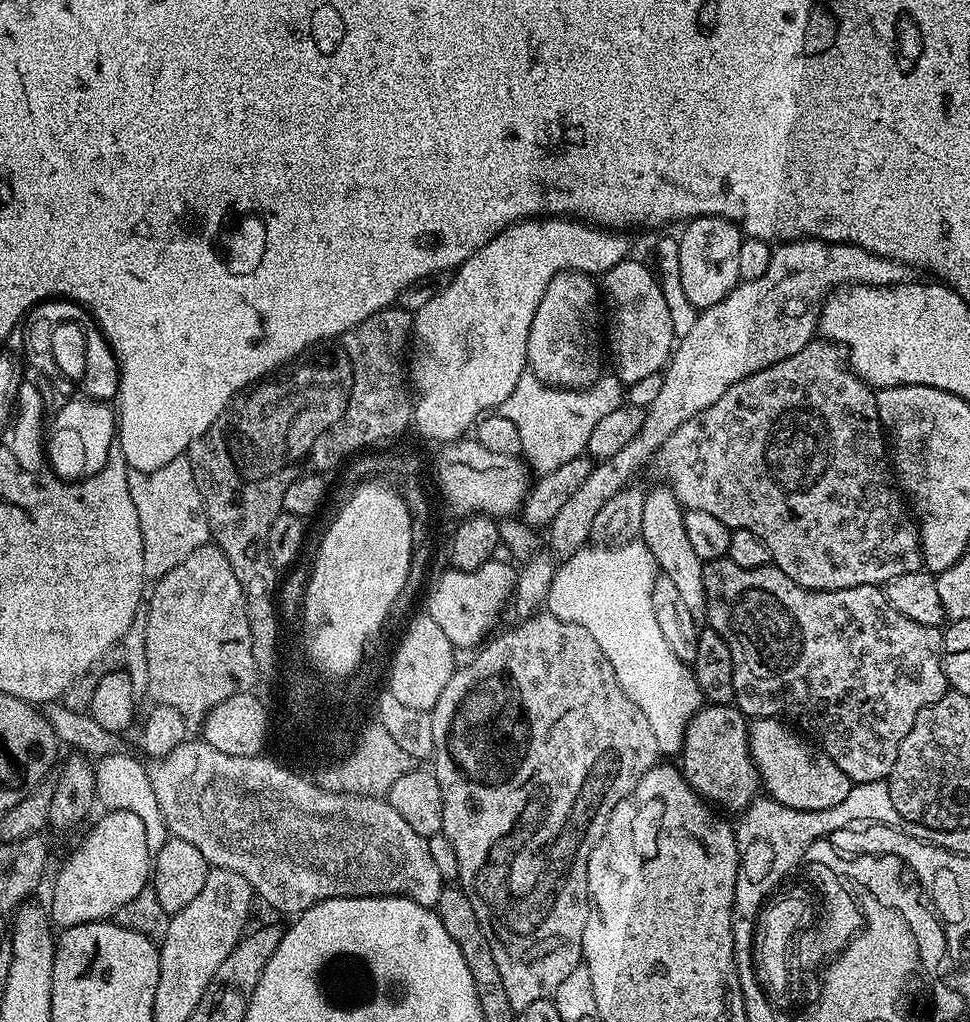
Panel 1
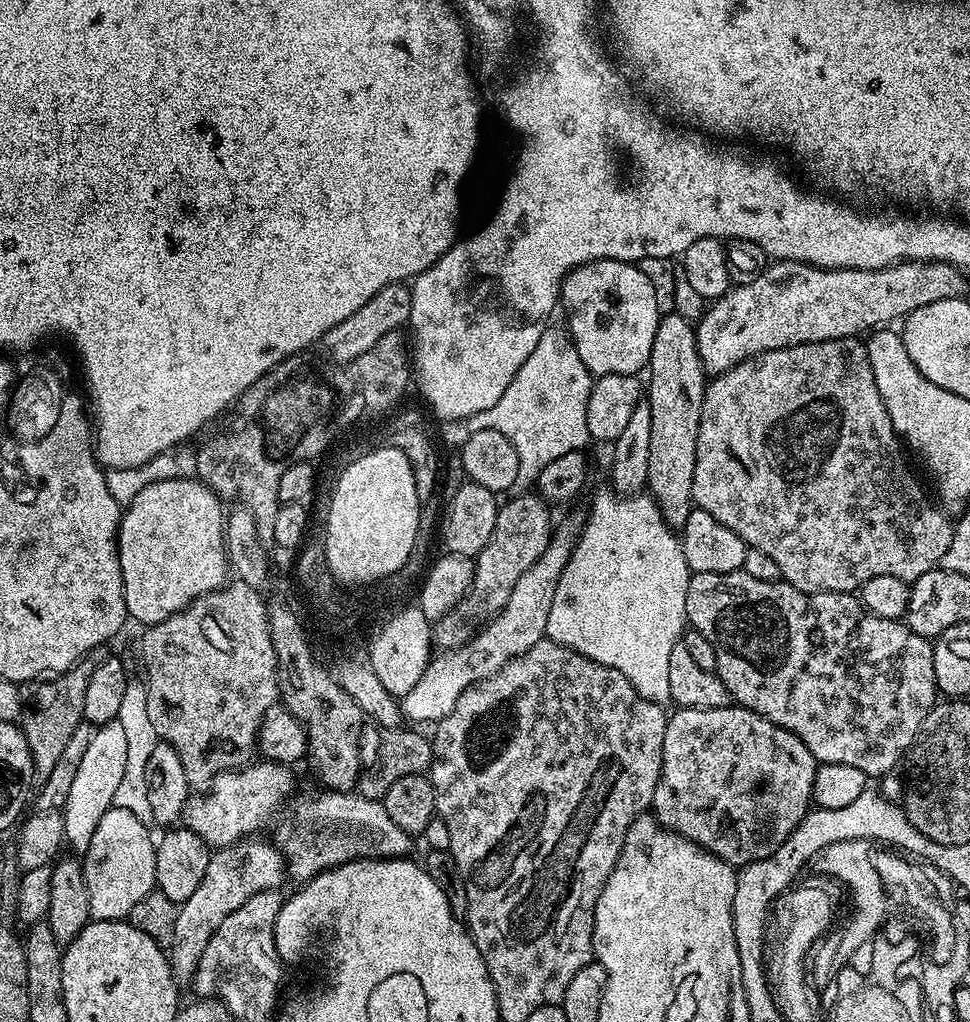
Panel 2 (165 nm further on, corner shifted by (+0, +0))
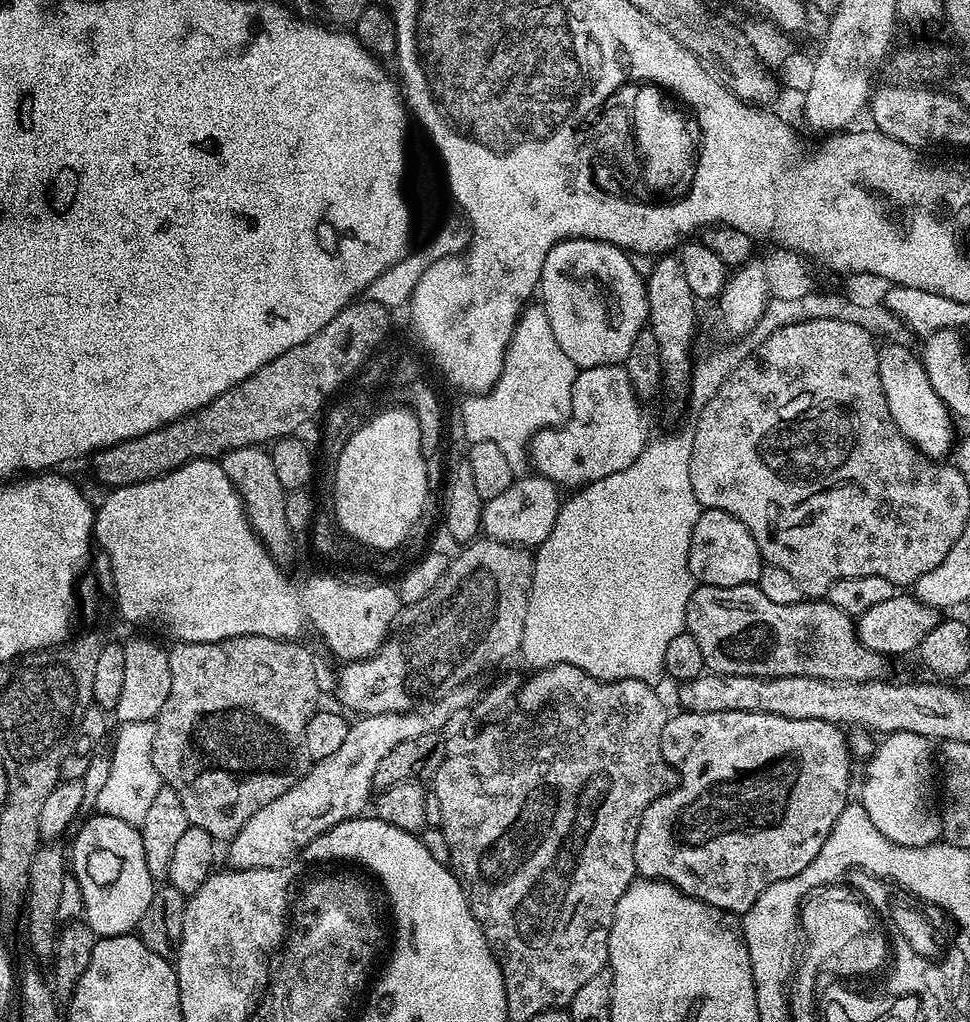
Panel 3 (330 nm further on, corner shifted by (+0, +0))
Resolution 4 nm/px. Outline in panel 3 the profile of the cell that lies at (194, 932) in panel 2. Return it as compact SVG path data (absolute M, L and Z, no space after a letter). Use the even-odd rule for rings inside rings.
M465 686L455 688L423 710L353 719L348 725L345 741L335 754L315 761L297 784L286 790L286 794L274 798L274 802L266 802L266 806L262 806L262 810L251 816L242 830L227 841L227 863L234 868L278 868L282 862L299 857L305 846L318 838L318 834L338 826L338 822L356 819L367 809L364 808L367 804L369 807L374 796L374 770L378 770L378 762L382 762L394 746L410 742L410 738L418 738L418 734L440 732L455 712L462 711L467 704L475 705L477 700L478 695L472 686Z

